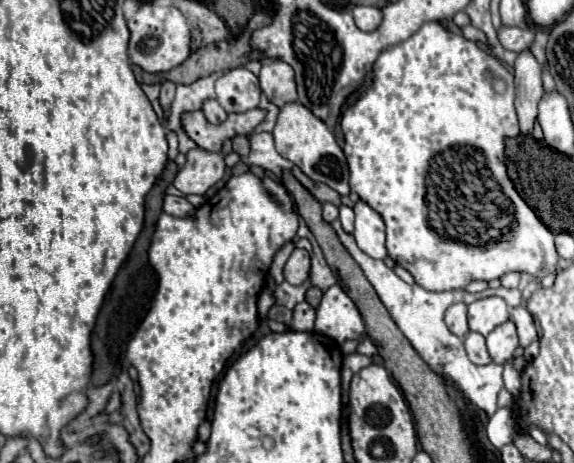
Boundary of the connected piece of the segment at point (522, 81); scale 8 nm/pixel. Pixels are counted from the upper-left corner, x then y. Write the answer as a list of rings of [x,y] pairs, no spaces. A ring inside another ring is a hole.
[[[530,51],[518,53],[514,65],[514,81],[516,81],[516,113],[520,121],[520,133],[530,135],[538,115],[538,103],[544,95],[542,89],[542,67],[532,57]]]

